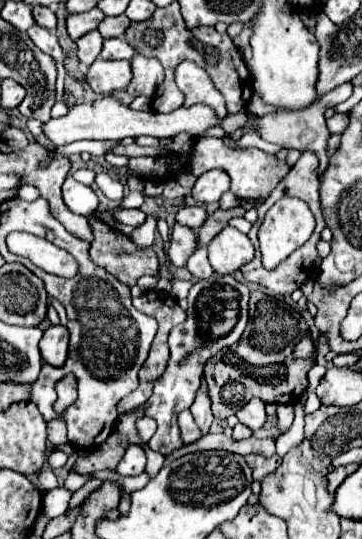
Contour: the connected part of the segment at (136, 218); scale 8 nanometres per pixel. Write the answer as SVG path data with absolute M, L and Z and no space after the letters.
M120 209L116 217L122 225L130 225L130 227L140 227L146 221L146 215L140 209Z

